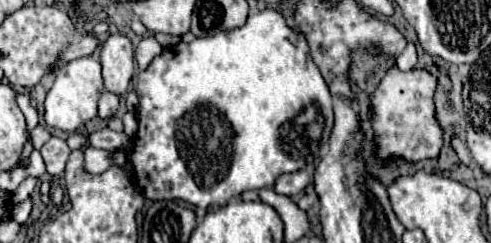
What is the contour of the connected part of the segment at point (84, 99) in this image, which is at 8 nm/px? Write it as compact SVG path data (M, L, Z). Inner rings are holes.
M80 57L64 65L54 79L54 85L50 87L46 101L44 101L44 121L48 127L56 127L66 133L74 133L80 129L86 121L96 117L98 111L98 99L104 93L102 85L102 67L98 65L98 57Z

